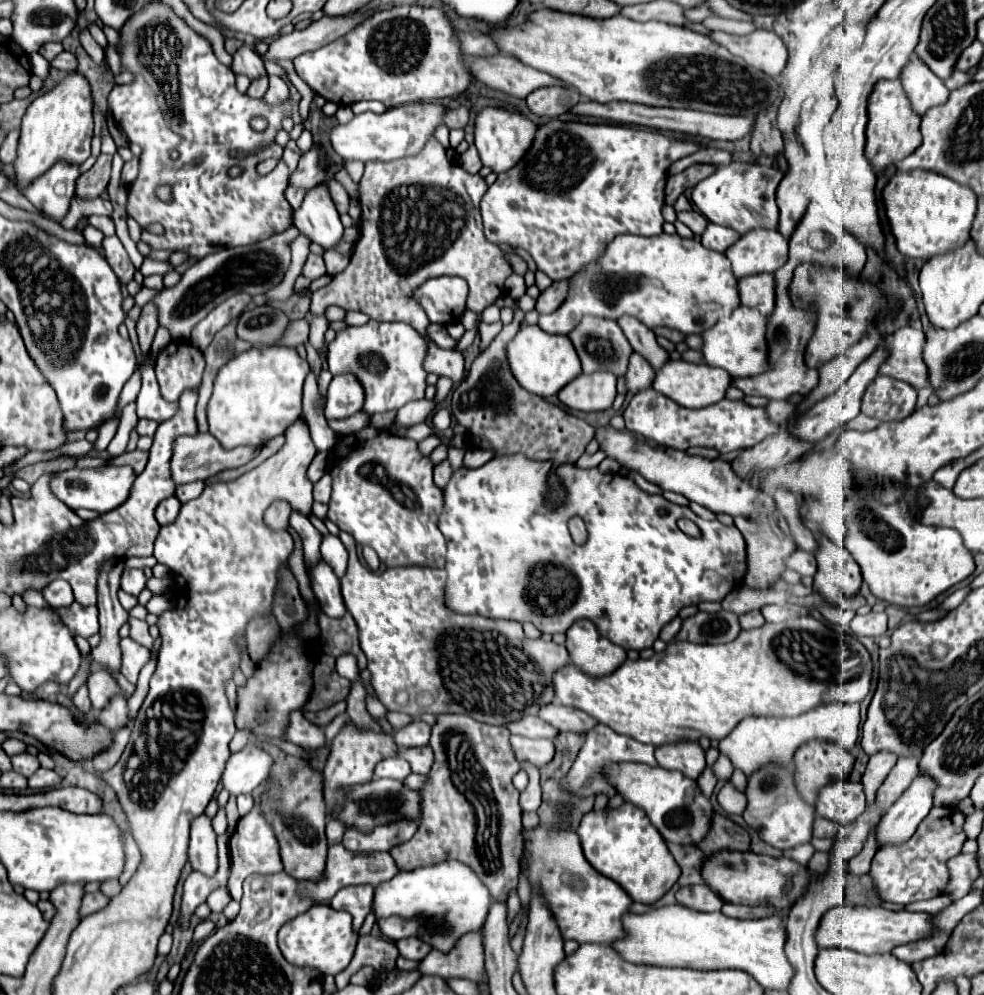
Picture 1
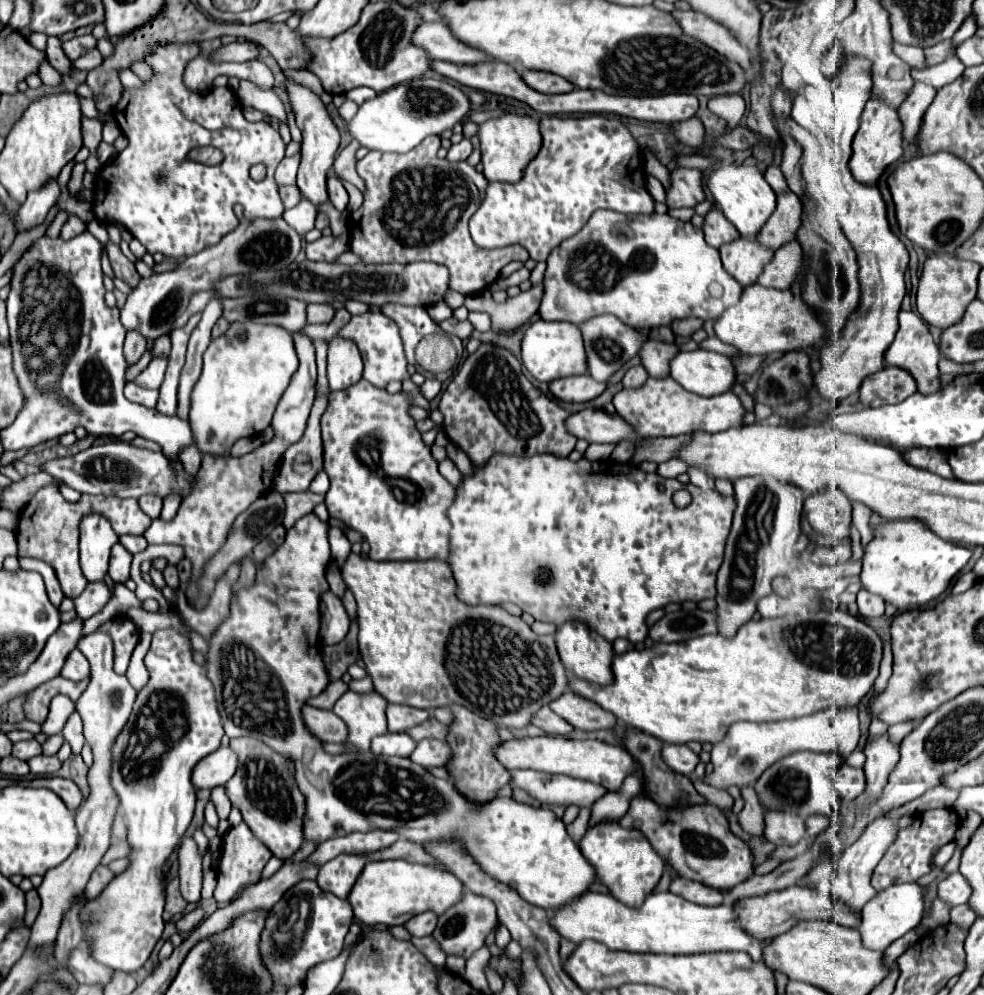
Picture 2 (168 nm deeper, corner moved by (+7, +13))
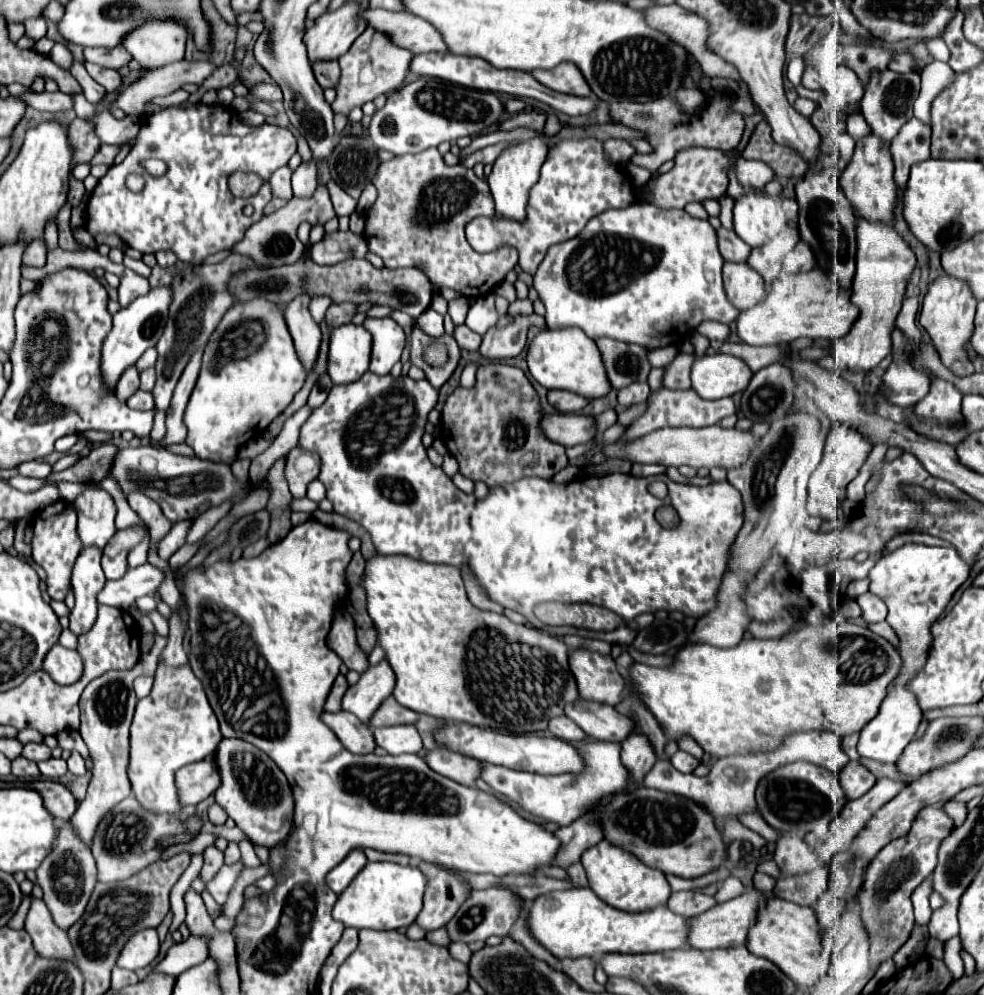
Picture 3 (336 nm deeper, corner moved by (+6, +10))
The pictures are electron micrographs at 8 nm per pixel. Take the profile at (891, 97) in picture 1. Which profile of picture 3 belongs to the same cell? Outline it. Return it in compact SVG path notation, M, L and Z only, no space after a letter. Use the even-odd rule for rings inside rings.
M868 135L860 143L856 143L854 155L844 169L838 187L850 201L854 213L860 219L866 221L878 221L878 223L894 223L894 209L896 209L896 199L898 199L898 187L892 179L894 173L894 163L890 155L890 145L884 143L882 139Z

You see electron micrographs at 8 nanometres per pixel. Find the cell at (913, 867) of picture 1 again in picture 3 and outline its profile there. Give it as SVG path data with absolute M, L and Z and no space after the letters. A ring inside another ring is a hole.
M934 803L918 811L910 831L904 837L890 841L868 865L862 893L858 895L860 917L870 941L870 967L878 969L886 959L890 959L910 937L914 927L912 915L912 891L934 871L936 851L944 837L954 829L954 821L942 811L944 803Z

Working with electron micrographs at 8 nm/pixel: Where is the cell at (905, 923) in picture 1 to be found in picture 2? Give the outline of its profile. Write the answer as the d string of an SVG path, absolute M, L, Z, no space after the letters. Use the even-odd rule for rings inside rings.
M791 886L783 892L769 892L765 896L755 896L749 900L741 900L735 904L739 912L739 924L745 932L751 932L759 940L781 936L783 932L791 930L801 920L829 920L847 928L857 928L861 924L861 914L847 910L847 906L841 900L833 900L831 894L813 890L813 888L801 888Z

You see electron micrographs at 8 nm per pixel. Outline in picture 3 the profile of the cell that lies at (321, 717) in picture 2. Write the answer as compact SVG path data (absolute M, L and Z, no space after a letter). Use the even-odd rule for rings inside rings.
M338 711L338 713L324 713L322 721L336 733L336 737L340 739L340 743L352 751L352 753L374 753L376 749L376 741L372 735L370 727L364 727L364 723L360 723L356 719L356 715L348 713L348 711Z

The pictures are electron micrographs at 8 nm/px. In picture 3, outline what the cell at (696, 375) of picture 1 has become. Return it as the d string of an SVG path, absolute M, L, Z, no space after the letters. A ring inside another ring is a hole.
M714 353L696 359L692 367L692 387L704 399L732 397L748 387L752 369L734 355Z

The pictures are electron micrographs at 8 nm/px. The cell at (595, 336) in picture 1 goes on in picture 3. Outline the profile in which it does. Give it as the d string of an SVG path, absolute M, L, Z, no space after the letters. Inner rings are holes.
M600 337L596 339L596 345L602 353L608 379L614 389L628 387L630 383L644 383L650 373L650 363L648 363L648 351L640 345L616 341L610 337Z

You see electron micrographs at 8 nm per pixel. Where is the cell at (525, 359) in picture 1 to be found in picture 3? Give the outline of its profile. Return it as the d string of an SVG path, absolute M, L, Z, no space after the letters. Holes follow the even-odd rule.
M578 327L540 331L528 347L528 369L532 377L546 389L576 391L586 399L602 399L612 391L600 349Z

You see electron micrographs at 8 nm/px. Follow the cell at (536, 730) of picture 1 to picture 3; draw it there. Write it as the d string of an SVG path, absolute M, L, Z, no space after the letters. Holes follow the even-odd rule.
M556 717L550 721L550 733L558 739L564 739L568 743L580 743L584 739L588 739L588 735L568 717Z

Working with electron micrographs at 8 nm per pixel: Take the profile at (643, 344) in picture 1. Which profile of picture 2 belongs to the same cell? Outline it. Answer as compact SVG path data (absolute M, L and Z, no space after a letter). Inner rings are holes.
M639 328L639 332L645 336L639 358L641 358L641 364L647 368L649 376L655 376L655 378L669 376L669 360L675 356L675 352L679 352L677 346L653 340L649 336L649 330Z

